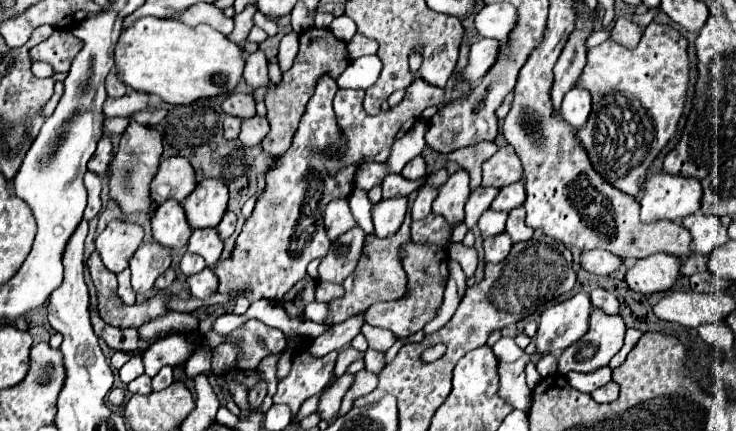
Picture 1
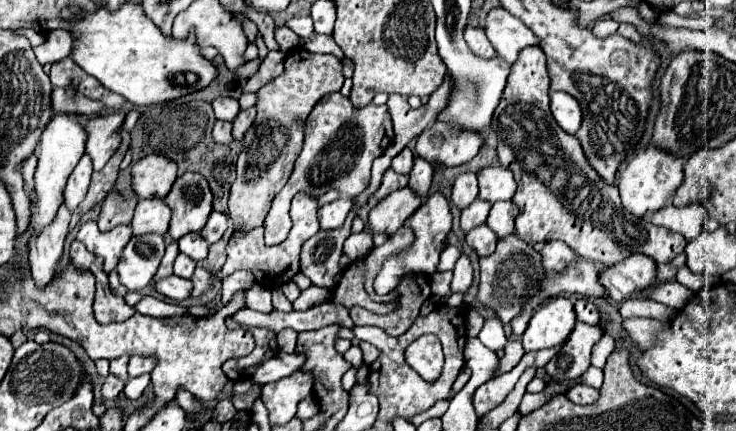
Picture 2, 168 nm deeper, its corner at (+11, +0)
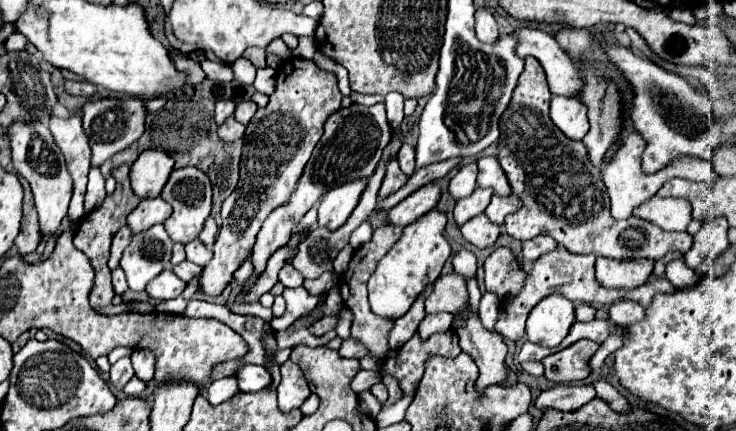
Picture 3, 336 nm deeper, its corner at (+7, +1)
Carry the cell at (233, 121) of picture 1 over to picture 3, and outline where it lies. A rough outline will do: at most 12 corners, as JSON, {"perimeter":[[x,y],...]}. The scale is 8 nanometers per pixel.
{"perimeter":[[235,118],[219,126],[219,138],[225,142],[239,140],[245,126]]}

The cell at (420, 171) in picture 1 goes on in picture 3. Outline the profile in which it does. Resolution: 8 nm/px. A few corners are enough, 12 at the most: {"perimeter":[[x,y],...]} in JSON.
{"perimeter":[[403,144],[397,154],[399,166],[407,176],[415,172],[413,146]]}

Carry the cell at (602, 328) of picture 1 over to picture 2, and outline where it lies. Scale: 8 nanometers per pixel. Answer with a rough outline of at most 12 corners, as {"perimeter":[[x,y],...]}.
{"perimeter":[[577,323],[545,371],[575,379],[589,369],[591,349],[603,331]]}

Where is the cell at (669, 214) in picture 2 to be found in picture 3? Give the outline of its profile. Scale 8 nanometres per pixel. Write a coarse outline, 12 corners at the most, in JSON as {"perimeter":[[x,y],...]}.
{"perimeter":[[653,196],[633,214],[683,232],[689,200]]}

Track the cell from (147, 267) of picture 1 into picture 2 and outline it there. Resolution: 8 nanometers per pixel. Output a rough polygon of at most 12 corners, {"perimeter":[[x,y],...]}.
{"perimeter":[[163,235],[131,237],[117,265],[129,291],[145,289],[165,253]]}

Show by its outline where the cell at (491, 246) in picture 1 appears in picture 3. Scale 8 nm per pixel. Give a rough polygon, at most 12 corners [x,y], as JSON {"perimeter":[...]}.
{"perimeter":[[485,214],[461,226],[461,234],[477,248],[497,242],[501,230]]}

